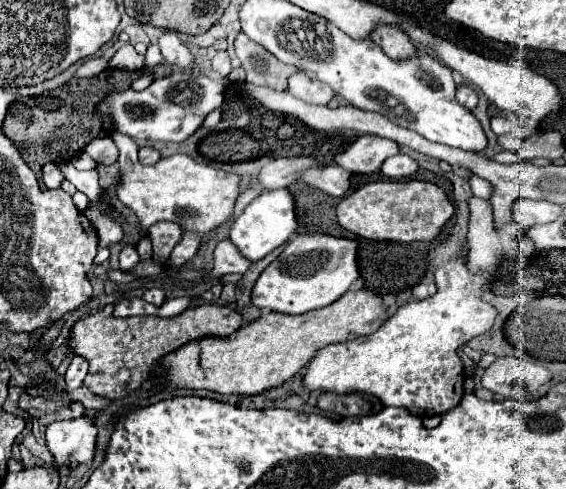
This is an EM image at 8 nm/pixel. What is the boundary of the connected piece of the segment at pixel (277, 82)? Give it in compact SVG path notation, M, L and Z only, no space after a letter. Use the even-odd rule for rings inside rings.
M243 32L235 38L235 52L247 74L245 80L255 86L265 86L281 92L287 88L287 76L297 72L293 66L279 62L263 46L249 40Z

